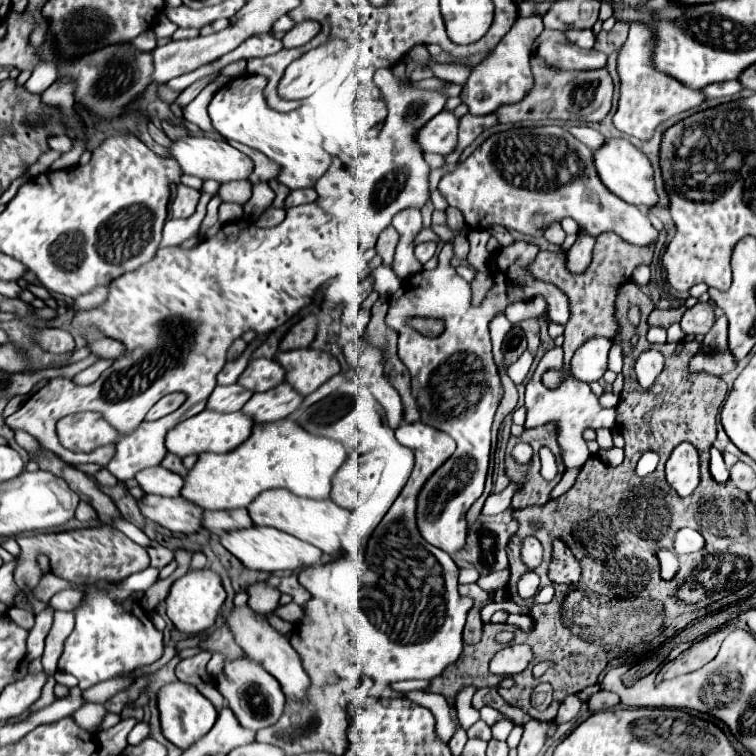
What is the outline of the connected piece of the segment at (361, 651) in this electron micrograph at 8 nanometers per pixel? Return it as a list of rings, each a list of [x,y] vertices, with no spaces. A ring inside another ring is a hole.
[[[421,421],[401,423],[395,437],[401,445],[413,449],[415,469],[367,545],[365,559],[369,577],[373,579],[369,579],[367,593],[361,593],[357,599],[359,615],[351,633],[353,657],[363,673],[379,683],[403,679],[431,681],[463,653],[461,631],[473,601],[461,597],[457,591],[459,567],[455,561],[419,535],[415,525],[415,499],[425,479],[453,455],[457,445],[447,433]]]

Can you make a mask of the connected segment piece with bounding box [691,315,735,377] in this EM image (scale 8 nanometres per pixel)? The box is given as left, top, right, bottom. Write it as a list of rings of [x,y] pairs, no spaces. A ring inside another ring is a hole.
[[[727,317],[715,319],[711,331],[705,335],[699,353],[691,359],[691,371],[705,371],[711,375],[725,375],[735,367],[727,347]]]

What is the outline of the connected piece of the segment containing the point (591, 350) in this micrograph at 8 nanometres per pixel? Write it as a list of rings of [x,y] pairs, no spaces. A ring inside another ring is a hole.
[[[593,337],[585,341],[571,359],[571,371],[575,379],[593,383],[603,377],[607,371],[607,353],[611,349],[611,339]]]

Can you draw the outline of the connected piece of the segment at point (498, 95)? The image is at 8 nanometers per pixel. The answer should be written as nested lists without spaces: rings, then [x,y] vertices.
[[[519,17],[509,33],[501,39],[501,43],[471,71],[467,83],[461,91],[461,101],[469,107],[469,113],[473,115],[489,115],[499,105],[515,103],[525,97],[525,93],[531,89],[531,69],[529,69],[529,55],[535,39],[543,31],[541,17]]]

